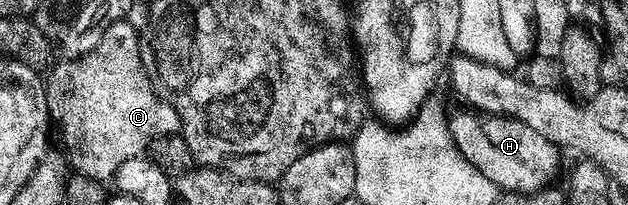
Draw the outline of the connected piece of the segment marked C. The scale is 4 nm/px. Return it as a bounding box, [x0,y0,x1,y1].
[44,20,181,183]

